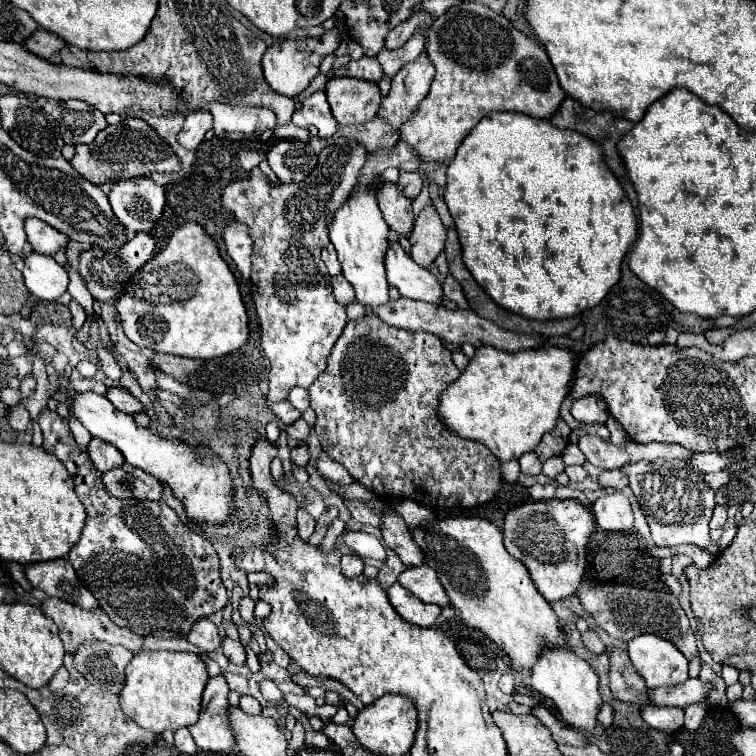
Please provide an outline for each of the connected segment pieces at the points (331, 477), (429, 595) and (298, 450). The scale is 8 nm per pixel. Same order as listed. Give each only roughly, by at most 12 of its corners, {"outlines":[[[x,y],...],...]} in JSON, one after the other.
{"outlines":[[[326,451],[316,457],[318,473],[334,483],[354,483],[352,475]],[[428,565],[402,571],[398,583],[424,603],[450,605]],[[298,445],[290,451],[290,461],[306,467],[310,461],[308,447]]]}

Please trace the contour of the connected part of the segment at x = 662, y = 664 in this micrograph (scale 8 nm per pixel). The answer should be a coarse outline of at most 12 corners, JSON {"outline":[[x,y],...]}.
{"outline":[[648,633],[628,655],[650,689],[688,679],[688,659]]}

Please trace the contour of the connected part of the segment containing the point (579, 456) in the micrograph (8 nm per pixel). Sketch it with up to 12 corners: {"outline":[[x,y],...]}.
{"outline":[[576,443],[562,453],[564,465],[584,465],[586,459]]}

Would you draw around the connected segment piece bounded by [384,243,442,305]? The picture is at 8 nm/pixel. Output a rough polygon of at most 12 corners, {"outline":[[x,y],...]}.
{"outline":[[400,243],[384,265],[402,297],[440,305],[440,283]]}

